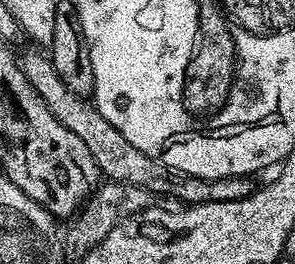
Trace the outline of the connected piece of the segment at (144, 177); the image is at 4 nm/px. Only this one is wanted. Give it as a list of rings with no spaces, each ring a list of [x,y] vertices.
[[[44,53],[41,54],[21,54],[19,58],[21,71],[27,76],[27,80],[33,85],[35,90],[43,96],[43,100],[51,112],[87,148],[91,151],[91,156],[95,156],[95,164],[101,169],[102,175],[106,179],[114,182],[126,182],[132,186],[138,186],[149,191],[150,195],[170,194],[181,204],[194,206],[200,202],[230,202],[231,200],[243,200],[249,198],[255,189],[255,182],[252,177],[243,178],[200,178],[191,176],[187,172],[170,170],[167,164],[147,156],[147,152],[139,152],[135,144],[127,144],[127,139],[121,135],[119,128],[105,120],[101,113],[97,111],[96,105],[88,97],[77,94],[65,80],[61,79],[59,72],[53,67],[53,61]]]

